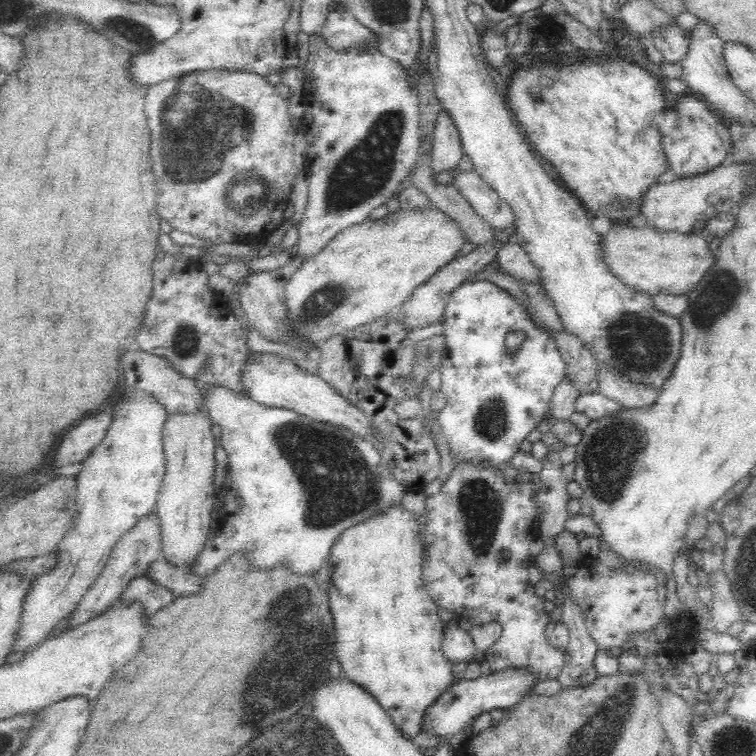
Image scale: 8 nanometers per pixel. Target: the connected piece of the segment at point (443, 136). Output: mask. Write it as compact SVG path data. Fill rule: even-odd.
M442 112L436 124L432 168L438 173L451 172L460 162L463 147L460 134L448 115Z

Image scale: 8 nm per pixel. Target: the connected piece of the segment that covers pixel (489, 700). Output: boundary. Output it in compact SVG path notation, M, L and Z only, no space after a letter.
M526 667L507 668L499 670L498 672L492 672L490 675L480 675L475 680L462 680L455 683L447 692L444 692L435 703L432 704L432 708L428 710L427 726L424 730L434 731L438 740L448 738L452 735L459 735L462 732L462 728L468 727L471 722L482 714L484 711L494 710L495 708L508 709L512 706L516 706L527 699L530 695L535 695L537 687L544 682L543 676L532 669Z

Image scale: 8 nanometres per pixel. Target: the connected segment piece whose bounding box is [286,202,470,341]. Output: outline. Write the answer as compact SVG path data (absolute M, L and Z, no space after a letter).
M432 202L430 204L424 204L420 208L408 208L406 210L399 209L396 212L386 214L384 218L378 219L366 219L360 224L352 225L340 231L325 247L320 254L316 254L314 258L306 260L302 263L302 266L293 274L290 284L286 286L286 292L288 297L288 306L290 307L290 317L294 320L292 327L296 327L300 333L308 335L310 339L314 341L320 341L327 336L346 331L347 328L358 326L359 324L367 323L371 320L382 318L383 316L390 316L395 310L407 299L407 296L423 282L426 282L432 275L435 275L440 268L444 268L447 264L450 264L464 250L464 246L470 244L470 235L459 221L455 219L452 214L443 212L438 206L435 206Z

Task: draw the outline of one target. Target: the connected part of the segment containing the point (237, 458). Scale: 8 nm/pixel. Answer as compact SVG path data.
M224 385L208 396L208 409L214 424L222 426L222 438L218 441L227 453L228 471L221 488L213 500L212 510L218 524L218 532L210 532L204 546L188 561L188 573L198 577L220 564L234 549L249 552L253 560L276 564L284 558L292 558L296 568L310 572L329 558L330 552L349 528L398 508L404 498L423 485L399 481L380 451L370 442L353 435L344 428L318 422L292 409L269 407L254 400L250 391L240 393Z

